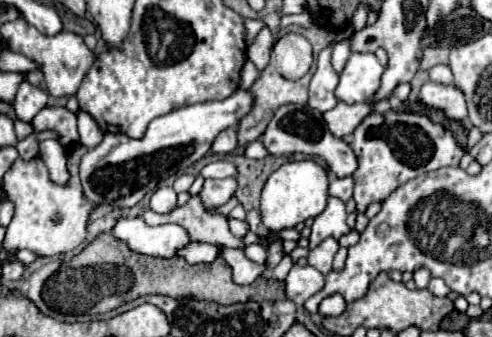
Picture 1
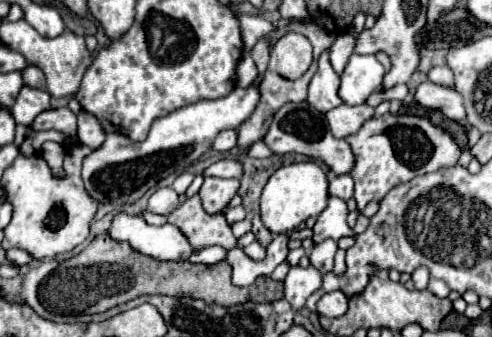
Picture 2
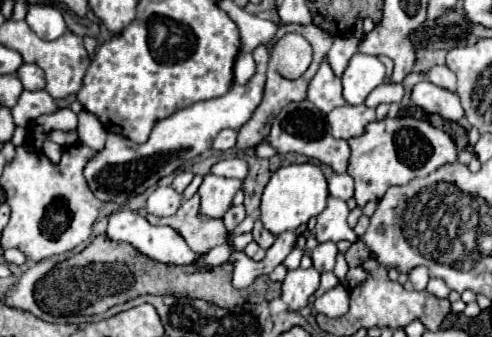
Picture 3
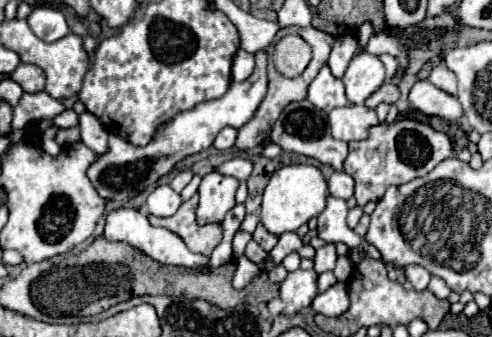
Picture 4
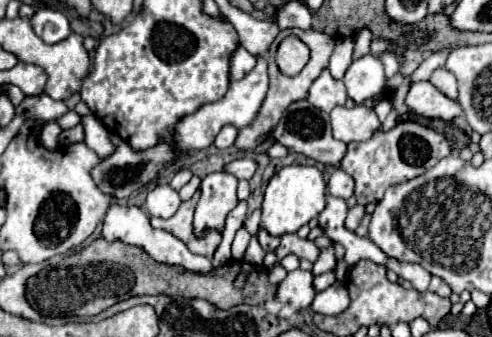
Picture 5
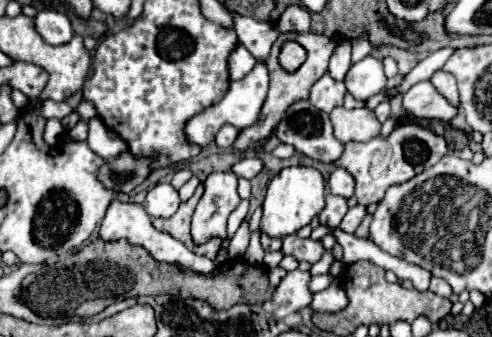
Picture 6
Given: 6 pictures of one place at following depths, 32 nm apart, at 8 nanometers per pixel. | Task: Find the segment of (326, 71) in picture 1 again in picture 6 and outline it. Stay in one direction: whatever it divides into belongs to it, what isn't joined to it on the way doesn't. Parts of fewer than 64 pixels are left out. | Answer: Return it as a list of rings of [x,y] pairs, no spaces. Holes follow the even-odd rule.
[[[326,72],[310,90],[310,102],[320,108],[322,112],[330,112],[336,106],[344,104],[344,96],[346,96],[346,86],[344,82],[338,82],[334,78],[330,78],[330,74]]]

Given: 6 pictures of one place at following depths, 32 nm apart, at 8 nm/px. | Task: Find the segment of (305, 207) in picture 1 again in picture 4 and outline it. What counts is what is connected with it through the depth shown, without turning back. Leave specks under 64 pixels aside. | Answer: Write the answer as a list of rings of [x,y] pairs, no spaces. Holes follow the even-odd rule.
[[[290,164],[276,170],[262,196],[262,224],[268,232],[280,236],[282,232],[296,232],[310,218],[326,208],[328,186],[322,172],[312,164]]]

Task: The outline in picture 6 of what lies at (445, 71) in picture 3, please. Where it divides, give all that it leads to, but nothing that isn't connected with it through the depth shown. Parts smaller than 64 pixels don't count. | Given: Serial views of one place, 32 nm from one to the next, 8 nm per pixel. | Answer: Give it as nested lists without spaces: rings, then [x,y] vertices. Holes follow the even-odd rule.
[[[438,70],[430,82],[434,84],[434,88],[452,104],[458,106],[458,88],[456,88],[456,78],[450,74],[450,72],[444,72],[444,70]]]

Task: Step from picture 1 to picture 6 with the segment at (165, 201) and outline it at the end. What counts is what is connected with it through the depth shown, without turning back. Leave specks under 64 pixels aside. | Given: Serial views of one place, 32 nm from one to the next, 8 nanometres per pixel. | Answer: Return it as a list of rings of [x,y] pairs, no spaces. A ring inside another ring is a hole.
[[[158,184],[152,188],[144,200],[144,208],[150,216],[170,218],[180,206],[180,196],[170,184]]]

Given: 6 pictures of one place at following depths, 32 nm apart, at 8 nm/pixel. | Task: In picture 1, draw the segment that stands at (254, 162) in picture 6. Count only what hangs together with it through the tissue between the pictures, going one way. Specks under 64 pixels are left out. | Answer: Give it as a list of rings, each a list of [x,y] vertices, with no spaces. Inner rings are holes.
[[[218,160],[218,162],[210,162],[200,170],[200,176],[204,178],[226,178],[226,176],[236,176],[236,168],[232,168],[230,162]]]

